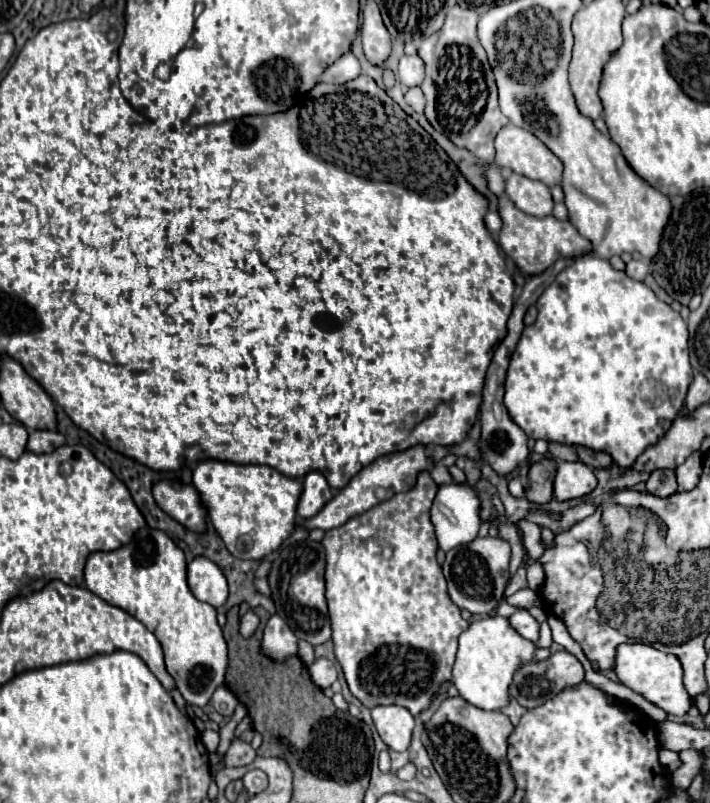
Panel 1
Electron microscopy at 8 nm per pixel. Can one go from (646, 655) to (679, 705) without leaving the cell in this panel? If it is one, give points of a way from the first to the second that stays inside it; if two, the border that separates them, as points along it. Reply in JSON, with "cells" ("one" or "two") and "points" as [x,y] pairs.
{"cells":"one","points":[[669,679]]}

